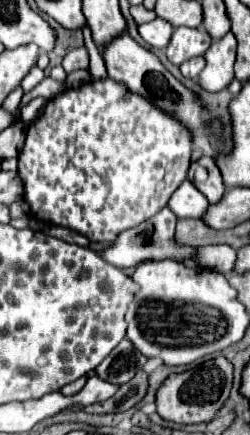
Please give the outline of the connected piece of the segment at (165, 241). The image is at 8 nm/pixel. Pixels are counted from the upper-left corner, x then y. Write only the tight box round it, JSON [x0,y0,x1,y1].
[101,206,193,268]

